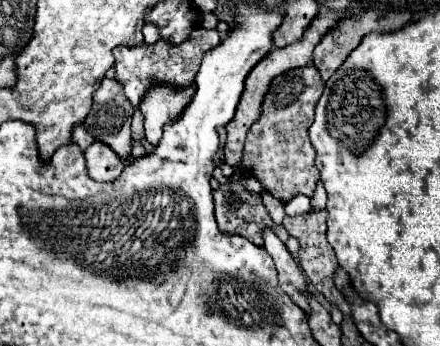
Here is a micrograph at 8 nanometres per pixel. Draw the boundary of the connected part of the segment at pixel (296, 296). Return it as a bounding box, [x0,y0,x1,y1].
[263,227,309,313]

